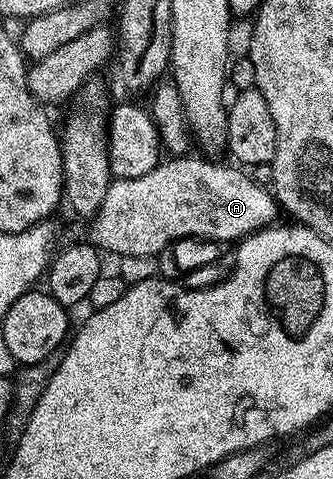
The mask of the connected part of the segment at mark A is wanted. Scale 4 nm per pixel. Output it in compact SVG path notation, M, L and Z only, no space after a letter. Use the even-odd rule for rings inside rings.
M169 157L157 164L151 173L134 179L113 179L107 189L107 197L91 220L93 226L92 242L102 252L110 251L114 257L122 255L160 256L160 251L168 248L176 239L195 237L196 239L240 240L272 224L279 215L279 204L262 184L253 182L240 166L224 167L209 157L189 159L190 157Z

